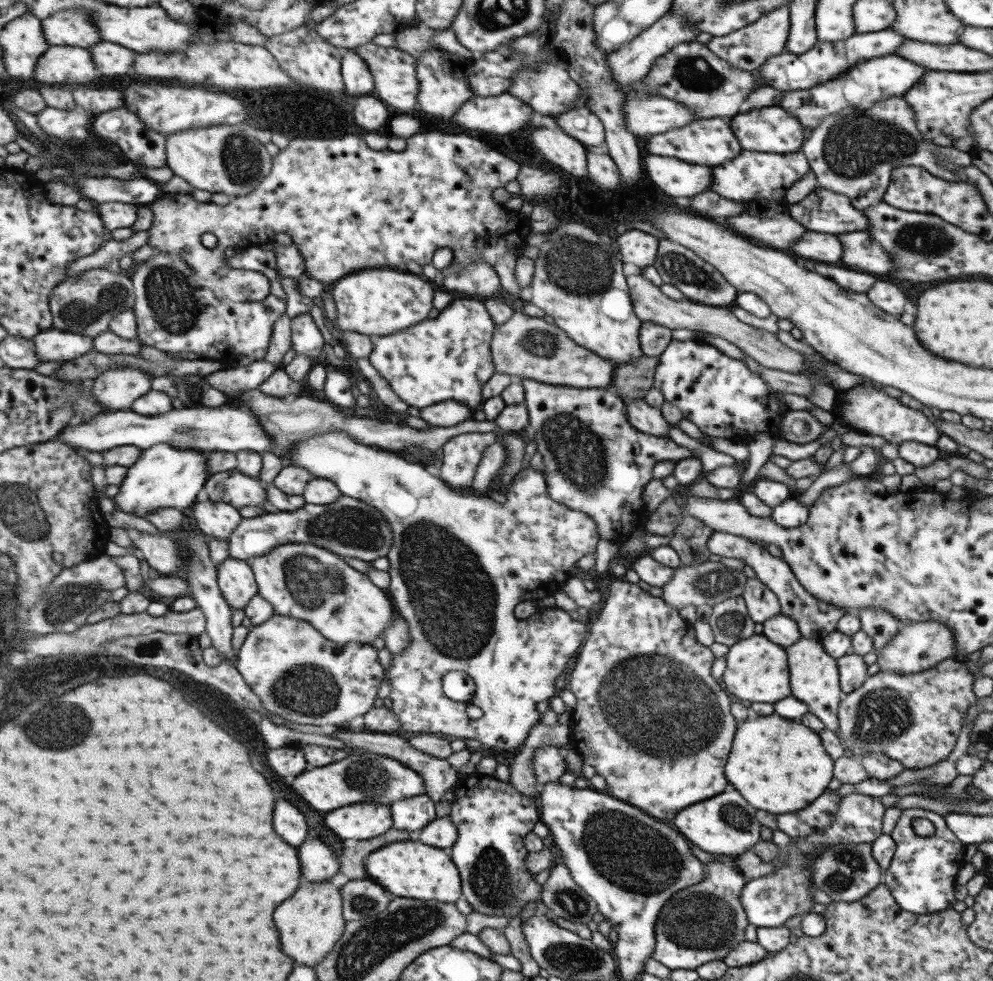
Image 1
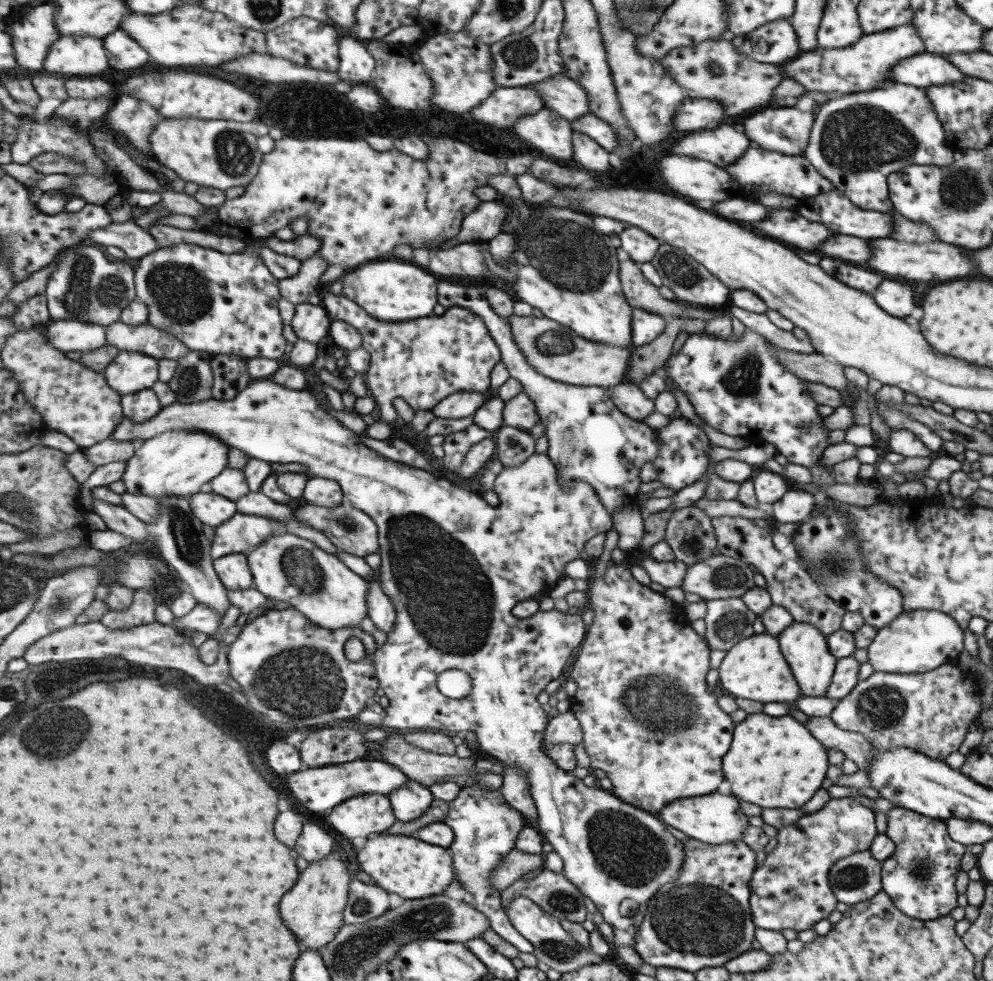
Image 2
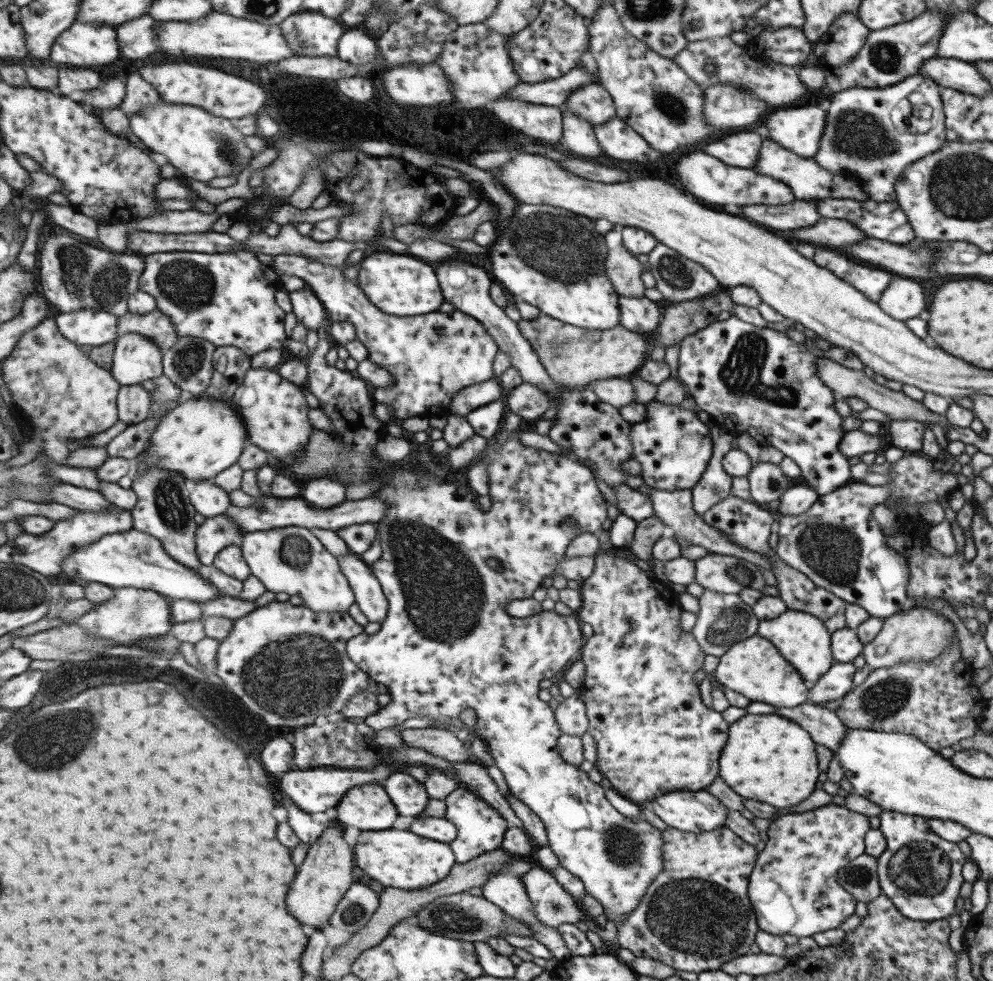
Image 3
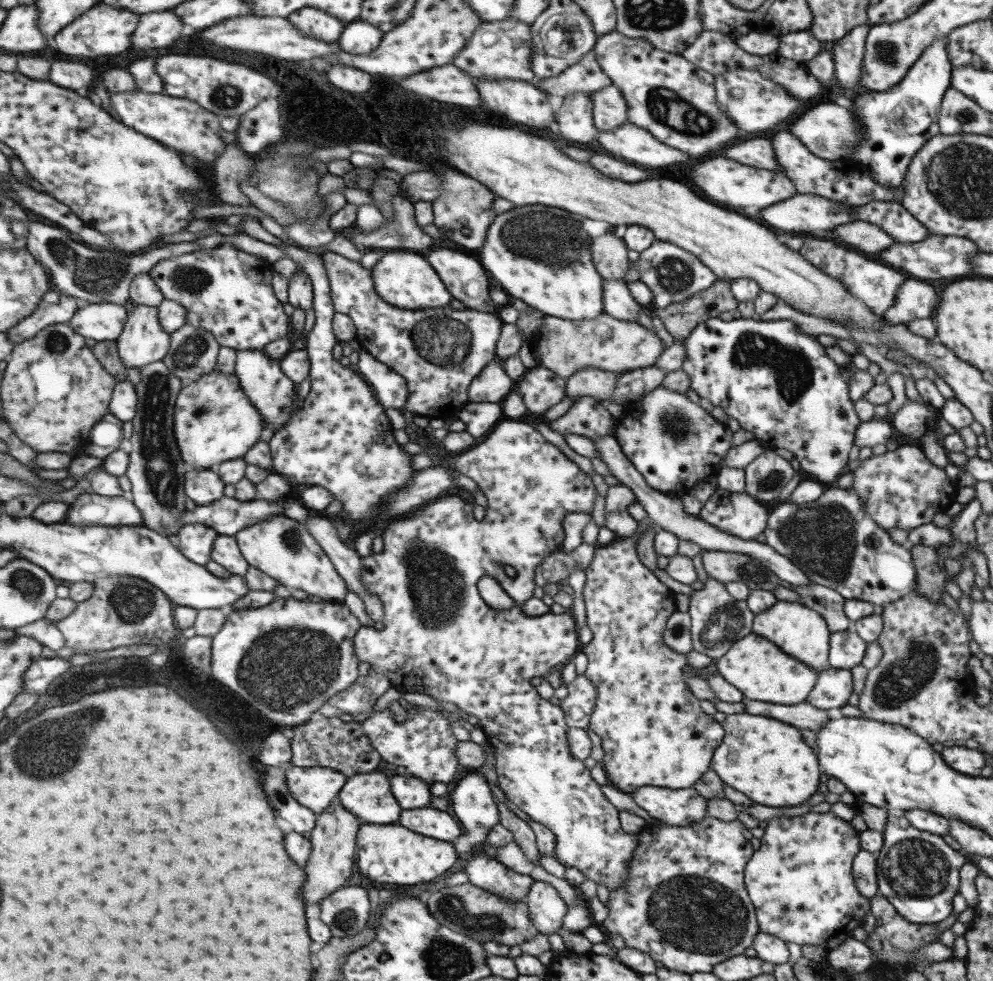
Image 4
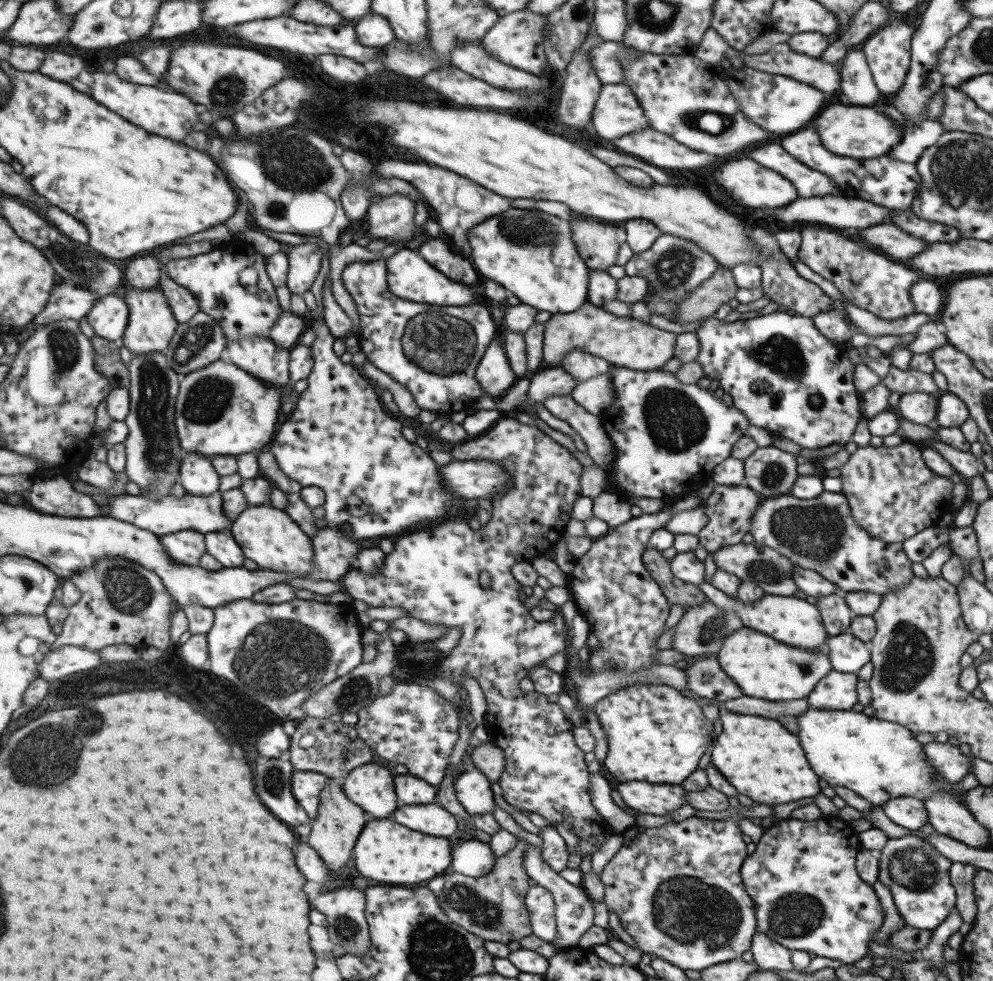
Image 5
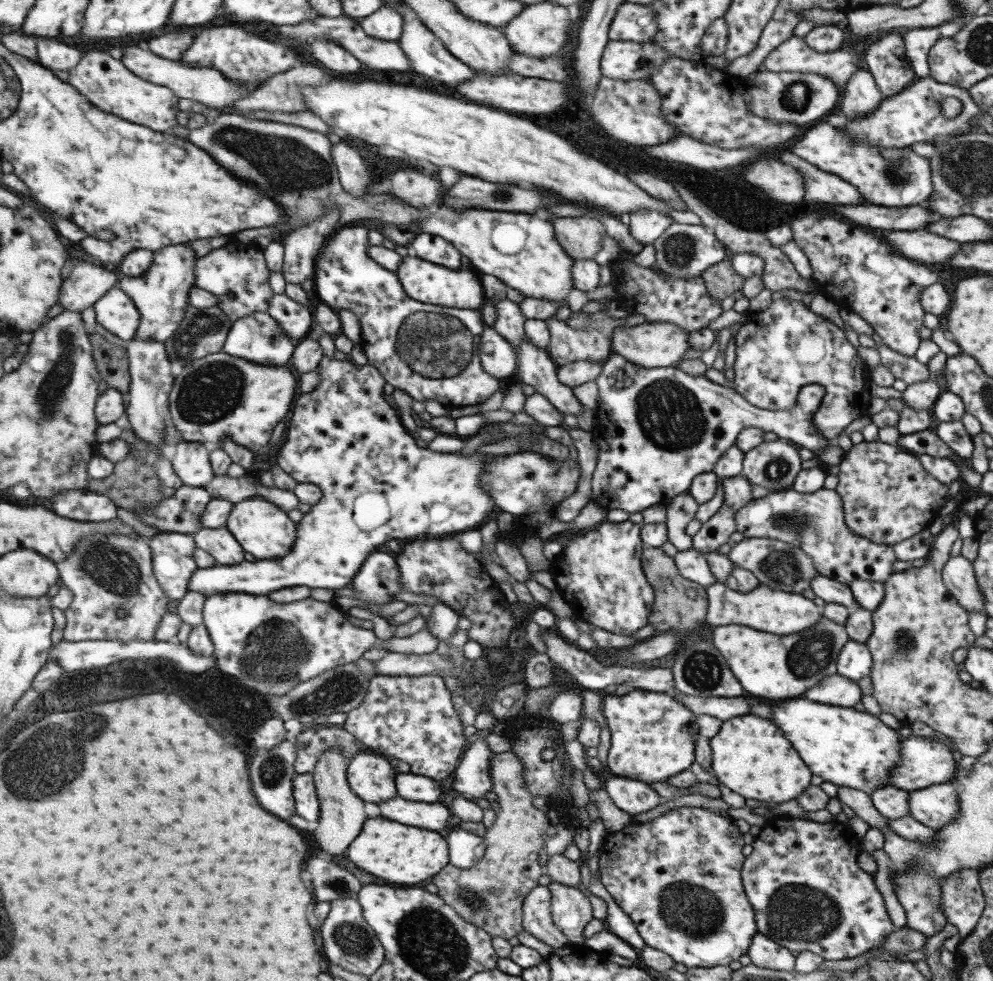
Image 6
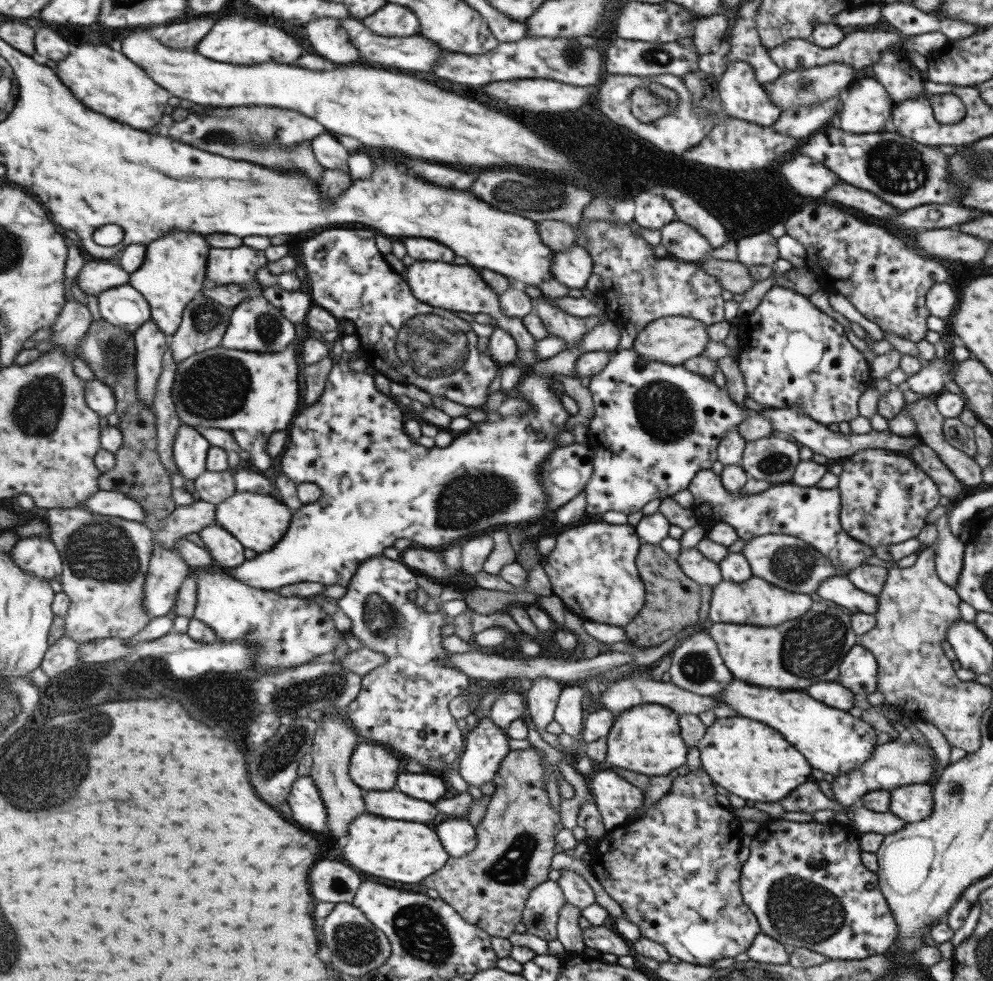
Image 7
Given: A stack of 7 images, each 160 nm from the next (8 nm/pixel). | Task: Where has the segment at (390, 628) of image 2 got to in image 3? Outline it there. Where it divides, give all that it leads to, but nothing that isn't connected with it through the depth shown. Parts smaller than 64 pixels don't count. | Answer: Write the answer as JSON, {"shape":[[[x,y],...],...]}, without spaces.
{"shape":[[[351,551],[341,556],[339,560],[357,596],[356,602],[360,610],[371,622],[385,622],[390,607],[389,599],[370,565]]]}

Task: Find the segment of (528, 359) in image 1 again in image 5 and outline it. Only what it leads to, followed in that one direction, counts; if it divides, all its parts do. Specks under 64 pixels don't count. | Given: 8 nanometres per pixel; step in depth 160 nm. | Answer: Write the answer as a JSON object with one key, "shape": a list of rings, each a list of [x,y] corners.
{"shape":[[[588,301],[573,312],[551,315],[542,325],[545,330],[542,359],[545,364],[552,367],[559,367],[562,358],[570,350],[582,350],[606,360],[610,365],[635,371],[651,371],[658,369],[672,358],[677,338],[675,334],[657,329],[649,323],[631,317],[617,317]]]}

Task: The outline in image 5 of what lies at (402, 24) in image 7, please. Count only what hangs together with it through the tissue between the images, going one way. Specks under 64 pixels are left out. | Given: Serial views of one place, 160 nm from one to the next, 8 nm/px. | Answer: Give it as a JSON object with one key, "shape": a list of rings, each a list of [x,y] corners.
{"shape":[[[373,12],[354,23],[358,38],[367,47],[381,49],[396,39],[394,28],[389,20]]]}

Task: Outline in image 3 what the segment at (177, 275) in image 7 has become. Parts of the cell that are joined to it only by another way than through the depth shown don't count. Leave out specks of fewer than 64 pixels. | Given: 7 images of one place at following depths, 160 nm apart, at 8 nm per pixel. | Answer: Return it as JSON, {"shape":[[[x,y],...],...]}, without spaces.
{"shape":[[[137,334],[117,340],[114,354],[114,377],[122,386],[141,384],[164,375],[164,351],[157,342]]]}

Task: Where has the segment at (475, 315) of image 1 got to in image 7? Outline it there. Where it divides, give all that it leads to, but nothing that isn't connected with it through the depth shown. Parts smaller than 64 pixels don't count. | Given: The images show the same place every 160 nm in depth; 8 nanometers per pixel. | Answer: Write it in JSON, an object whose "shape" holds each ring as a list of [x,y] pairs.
{"shape":[[[347,226],[320,230],[300,243],[300,255],[310,279],[315,304],[326,308],[339,320],[352,321],[359,336],[365,360],[390,381],[413,384],[427,394],[443,396],[467,407],[484,406],[490,396],[488,388],[498,368],[490,357],[475,347],[475,336],[465,317],[455,312],[429,306],[419,300],[410,284],[386,261],[375,244],[375,232],[349,230]]]}

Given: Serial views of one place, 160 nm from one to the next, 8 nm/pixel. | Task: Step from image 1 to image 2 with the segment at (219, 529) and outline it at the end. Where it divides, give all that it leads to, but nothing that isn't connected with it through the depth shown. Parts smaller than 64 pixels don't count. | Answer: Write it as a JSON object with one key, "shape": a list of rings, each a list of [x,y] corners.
{"shape":[[[198,492],[190,498],[190,503],[199,519],[204,525],[213,528],[219,527],[229,521],[238,512],[237,503],[215,492]]]}

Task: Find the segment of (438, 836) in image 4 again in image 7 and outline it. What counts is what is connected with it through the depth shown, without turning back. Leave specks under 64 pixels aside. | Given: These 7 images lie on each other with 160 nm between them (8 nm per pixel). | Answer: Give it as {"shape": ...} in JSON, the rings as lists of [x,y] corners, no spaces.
{"shape":[[[395,790],[367,792],[367,810],[377,816],[387,816],[395,820],[411,820],[421,824],[429,824],[437,816],[437,810],[425,800],[417,800]]]}

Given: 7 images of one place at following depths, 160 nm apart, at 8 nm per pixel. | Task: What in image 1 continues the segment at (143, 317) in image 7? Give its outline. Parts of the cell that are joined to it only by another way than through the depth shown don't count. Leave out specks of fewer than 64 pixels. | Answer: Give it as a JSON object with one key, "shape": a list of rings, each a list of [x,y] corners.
{"shape":[[[51,328],[33,338],[43,362],[70,361],[95,351],[95,337]]]}

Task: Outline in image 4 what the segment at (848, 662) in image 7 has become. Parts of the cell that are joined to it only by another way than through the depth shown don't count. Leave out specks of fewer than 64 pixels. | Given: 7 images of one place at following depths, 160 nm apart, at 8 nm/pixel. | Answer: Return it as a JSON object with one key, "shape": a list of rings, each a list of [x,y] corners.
{"shape":[[[853,629],[832,632],[828,636],[828,656],[830,668],[850,670],[861,663],[865,655],[866,642]]]}

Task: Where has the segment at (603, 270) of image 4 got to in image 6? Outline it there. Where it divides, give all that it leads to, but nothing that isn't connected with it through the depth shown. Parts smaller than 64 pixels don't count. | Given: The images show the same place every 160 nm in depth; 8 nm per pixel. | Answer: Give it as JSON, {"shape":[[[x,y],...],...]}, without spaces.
{"shape":[[[561,217],[551,219],[555,240],[572,258],[589,258],[601,250],[606,232],[602,224],[589,217]]]}

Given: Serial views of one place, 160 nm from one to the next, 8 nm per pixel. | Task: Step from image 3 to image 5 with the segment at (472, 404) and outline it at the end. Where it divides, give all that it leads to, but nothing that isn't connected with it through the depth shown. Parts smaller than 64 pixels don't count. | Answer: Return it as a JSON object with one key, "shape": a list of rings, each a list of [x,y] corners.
{"shape":[[[498,336],[491,340],[484,355],[479,359],[476,381],[484,394],[493,399],[502,395],[515,382],[515,375],[509,368]]]}

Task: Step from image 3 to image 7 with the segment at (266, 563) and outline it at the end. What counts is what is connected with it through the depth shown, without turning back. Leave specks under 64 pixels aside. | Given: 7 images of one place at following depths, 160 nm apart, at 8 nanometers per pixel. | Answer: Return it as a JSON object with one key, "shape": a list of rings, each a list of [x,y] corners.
{"shape":[[[237,491],[231,498],[217,505],[217,522],[222,528],[234,534],[244,548],[251,549],[256,554],[267,553],[275,549],[275,544],[279,543],[287,535],[294,518],[292,510],[279,498],[274,498],[267,494],[255,494],[254,492]]]}

